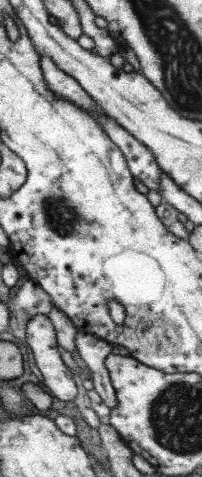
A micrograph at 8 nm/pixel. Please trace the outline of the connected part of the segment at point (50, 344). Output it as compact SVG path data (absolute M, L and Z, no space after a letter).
M34 315L26 323L26 347L30 349L36 369L42 377L42 389L60 401L74 401L76 387L72 371L60 361L56 331L46 315Z

